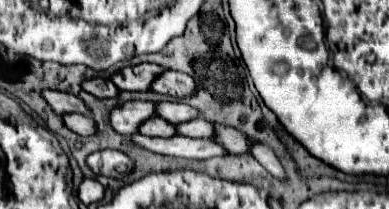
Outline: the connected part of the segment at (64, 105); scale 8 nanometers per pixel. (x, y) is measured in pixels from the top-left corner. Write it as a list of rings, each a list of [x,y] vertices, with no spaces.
[[[50,90],[50,92],[42,92],[42,96],[46,96],[48,104],[52,106],[52,110],[56,114],[70,114],[70,112],[90,114],[90,108],[86,106],[86,102],[82,102],[74,94],[64,94],[64,92],[58,92],[58,90]]]

